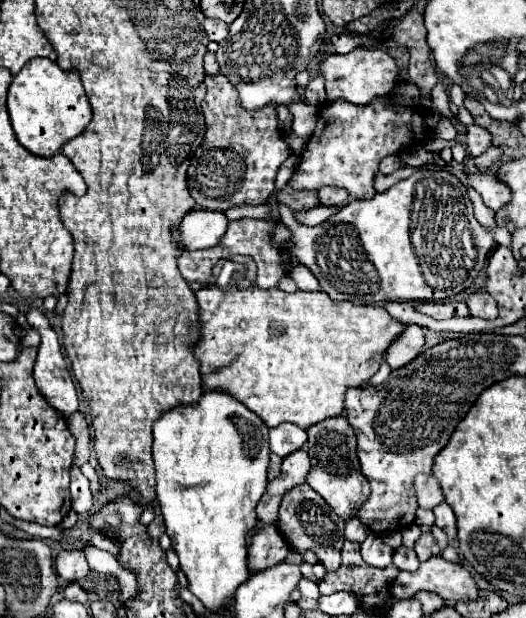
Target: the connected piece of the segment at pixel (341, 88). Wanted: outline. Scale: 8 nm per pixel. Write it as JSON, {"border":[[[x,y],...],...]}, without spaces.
{"border":[[[354,49],[346,55],[328,55],[320,63],[320,73],[326,79],[326,95],[352,105],[370,105],[374,99],[390,95],[398,83],[398,65],[382,49]]]}

